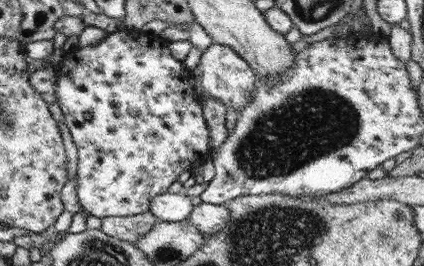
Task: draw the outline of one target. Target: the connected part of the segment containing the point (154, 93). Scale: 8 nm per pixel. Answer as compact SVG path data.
M131 28L107 34L102 41L95 43L95 45L71 49L65 52L63 57L64 60L56 68L58 79L56 79L54 90L56 90L58 105L64 112L66 124L70 128L70 134L72 134L78 150L76 190L84 213L104 219L104 217L132 217L132 215L148 212L151 199L168 192L168 188L178 180L180 174L202 167L209 159L212 159L210 131L203 117L203 105L199 102L200 92L196 89L196 86L192 85L192 70L184 67L182 61L176 59L170 53L167 40L158 37L158 35L149 35L140 32L139 29Z

